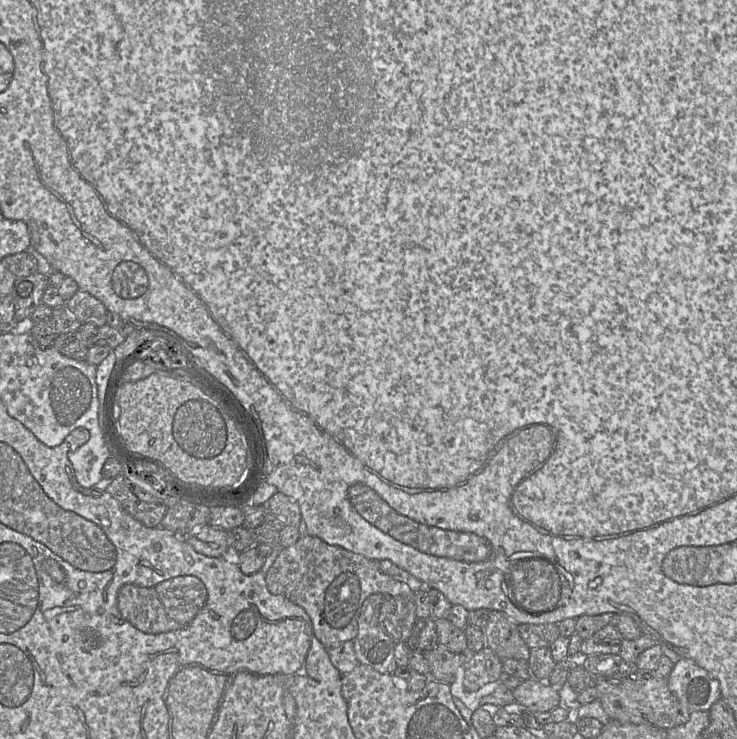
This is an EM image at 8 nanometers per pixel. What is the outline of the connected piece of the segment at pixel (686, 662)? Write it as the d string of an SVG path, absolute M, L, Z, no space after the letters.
M681 658L667 678L671 693L690 712L709 711L721 698L719 682L693 660Z

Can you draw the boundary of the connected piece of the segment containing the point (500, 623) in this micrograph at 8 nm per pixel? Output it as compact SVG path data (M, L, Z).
M490 610L483 633L486 647L500 659L528 660L531 649L521 637L518 624L505 613Z

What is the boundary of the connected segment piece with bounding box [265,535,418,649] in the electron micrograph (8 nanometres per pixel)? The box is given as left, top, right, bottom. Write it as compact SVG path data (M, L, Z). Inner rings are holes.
M302 535L296 543L281 550L266 573L265 581L270 593L282 595L305 610L311 619L314 635L326 649L355 639L358 633L358 618L361 608L367 597L373 593L381 593L384 596L384 602L378 616L381 630L396 644L399 642L406 643L418 619L415 593L404 582L395 580L382 572L378 562L340 546L330 545L318 537Z

